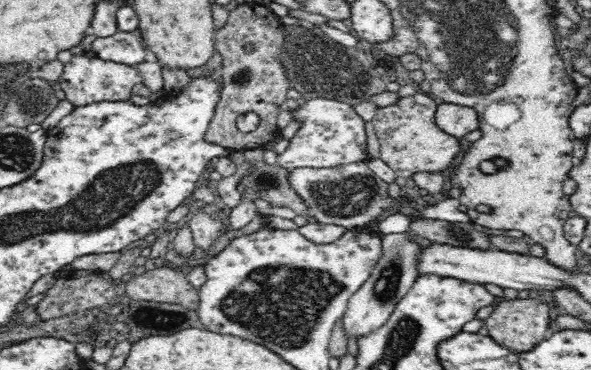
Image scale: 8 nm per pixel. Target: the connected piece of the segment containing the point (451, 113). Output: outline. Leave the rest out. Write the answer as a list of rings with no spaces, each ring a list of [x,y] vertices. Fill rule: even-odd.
[[[442,103],[435,111],[435,124],[449,136],[461,138],[477,130],[480,120],[475,109],[457,104]]]

